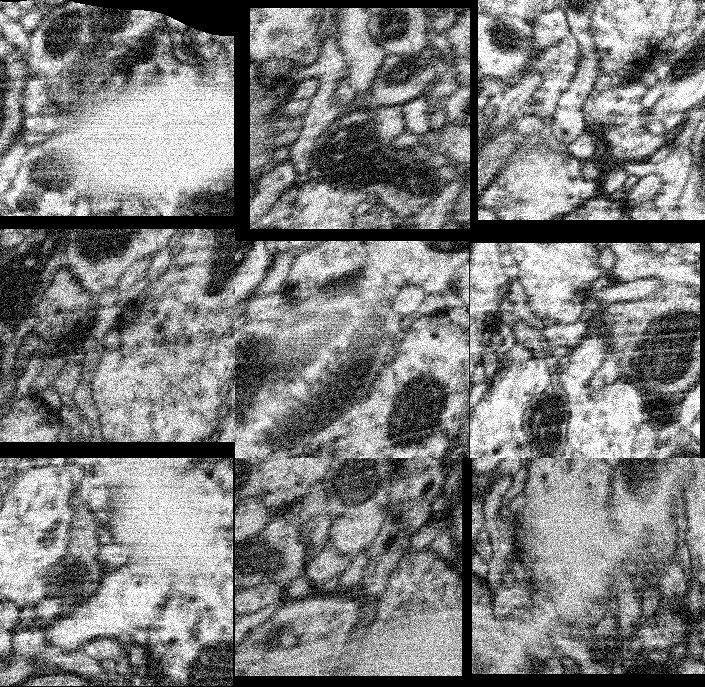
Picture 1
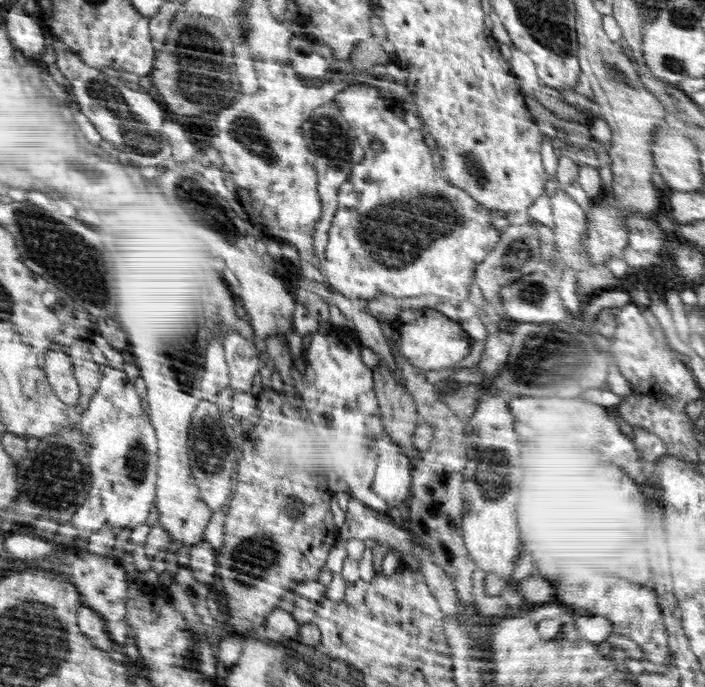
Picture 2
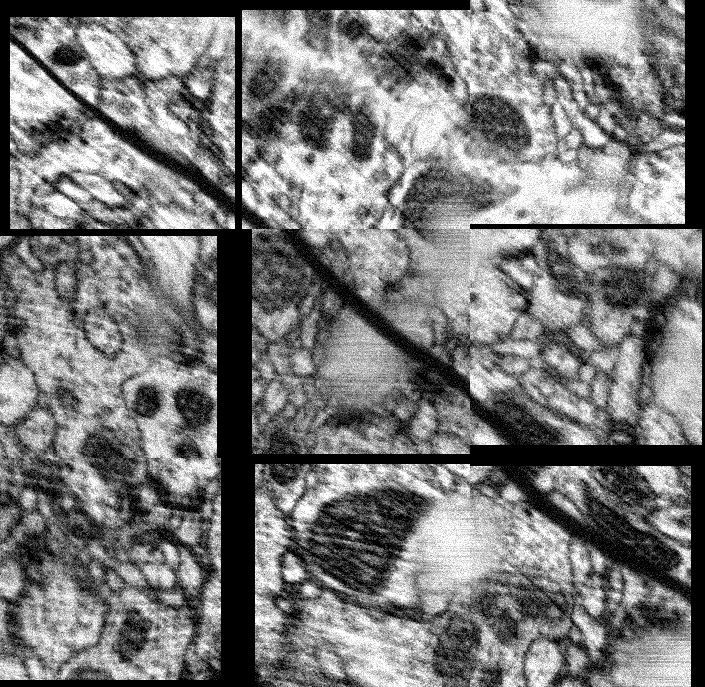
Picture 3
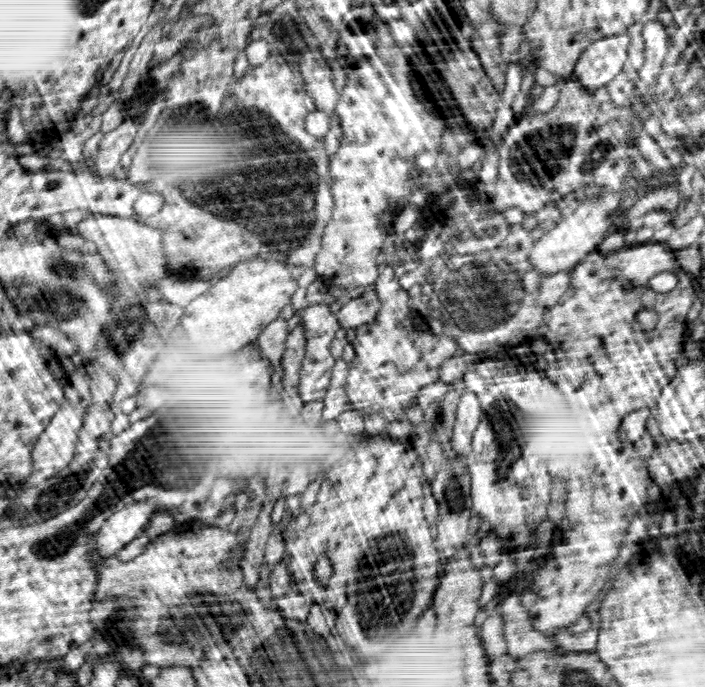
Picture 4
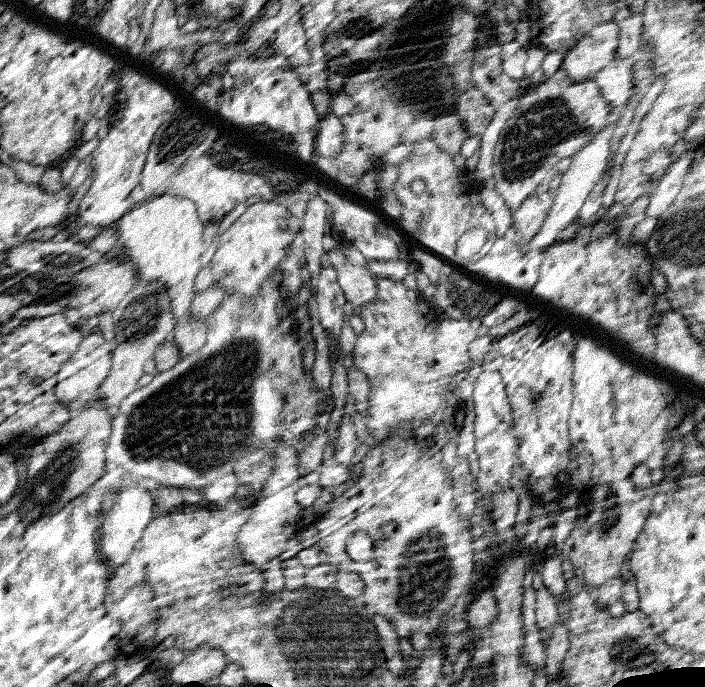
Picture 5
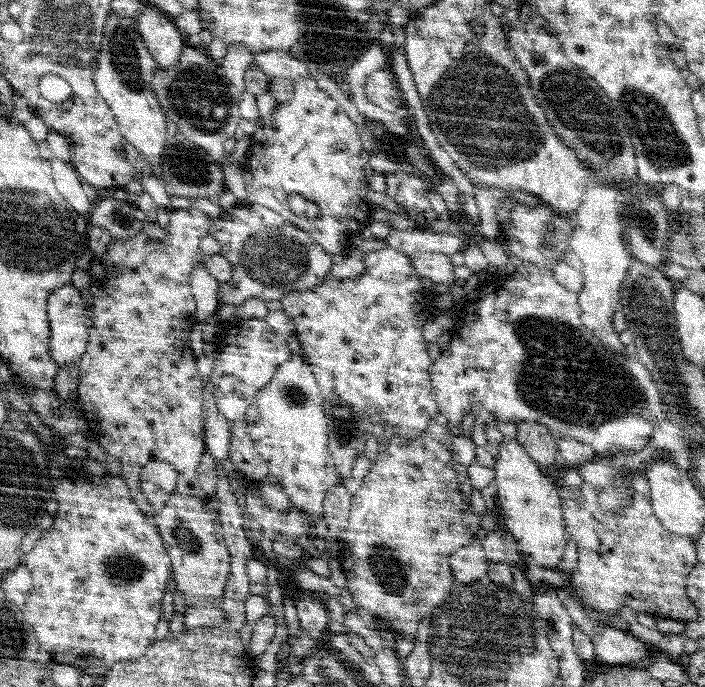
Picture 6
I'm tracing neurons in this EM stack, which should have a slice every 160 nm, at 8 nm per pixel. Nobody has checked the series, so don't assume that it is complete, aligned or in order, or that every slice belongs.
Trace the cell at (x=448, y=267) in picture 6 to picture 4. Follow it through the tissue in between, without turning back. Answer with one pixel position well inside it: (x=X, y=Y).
(x=364, y=309)

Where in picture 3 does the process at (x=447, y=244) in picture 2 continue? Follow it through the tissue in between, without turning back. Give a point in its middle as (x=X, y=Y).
(x=469, y=202)

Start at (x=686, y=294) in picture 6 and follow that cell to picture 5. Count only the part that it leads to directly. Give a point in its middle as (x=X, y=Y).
(x=79, y=376)

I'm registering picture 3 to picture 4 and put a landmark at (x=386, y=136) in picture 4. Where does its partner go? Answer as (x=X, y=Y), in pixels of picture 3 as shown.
(x=336, y=145)

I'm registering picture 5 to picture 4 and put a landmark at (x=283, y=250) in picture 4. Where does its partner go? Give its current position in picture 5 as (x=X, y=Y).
(x=286, y=200)

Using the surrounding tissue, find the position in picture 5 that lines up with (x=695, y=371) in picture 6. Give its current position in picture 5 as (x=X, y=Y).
(x=88, y=395)

